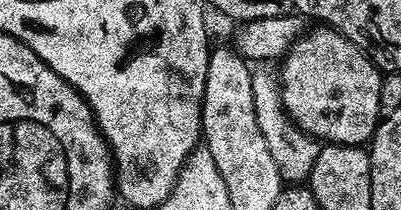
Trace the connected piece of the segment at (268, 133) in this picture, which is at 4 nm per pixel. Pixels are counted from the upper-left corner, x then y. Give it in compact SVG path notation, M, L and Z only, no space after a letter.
M253 67L252 85L254 86L254 118L258 118L258 130L262 130L262 139L266 141L266 147L274 158L274 166L278 166L281 181L288 186L303 185L314 170L314 162L318 162L321 141L308 132L302 131L288 117L280 93L280 78L275 67Z

